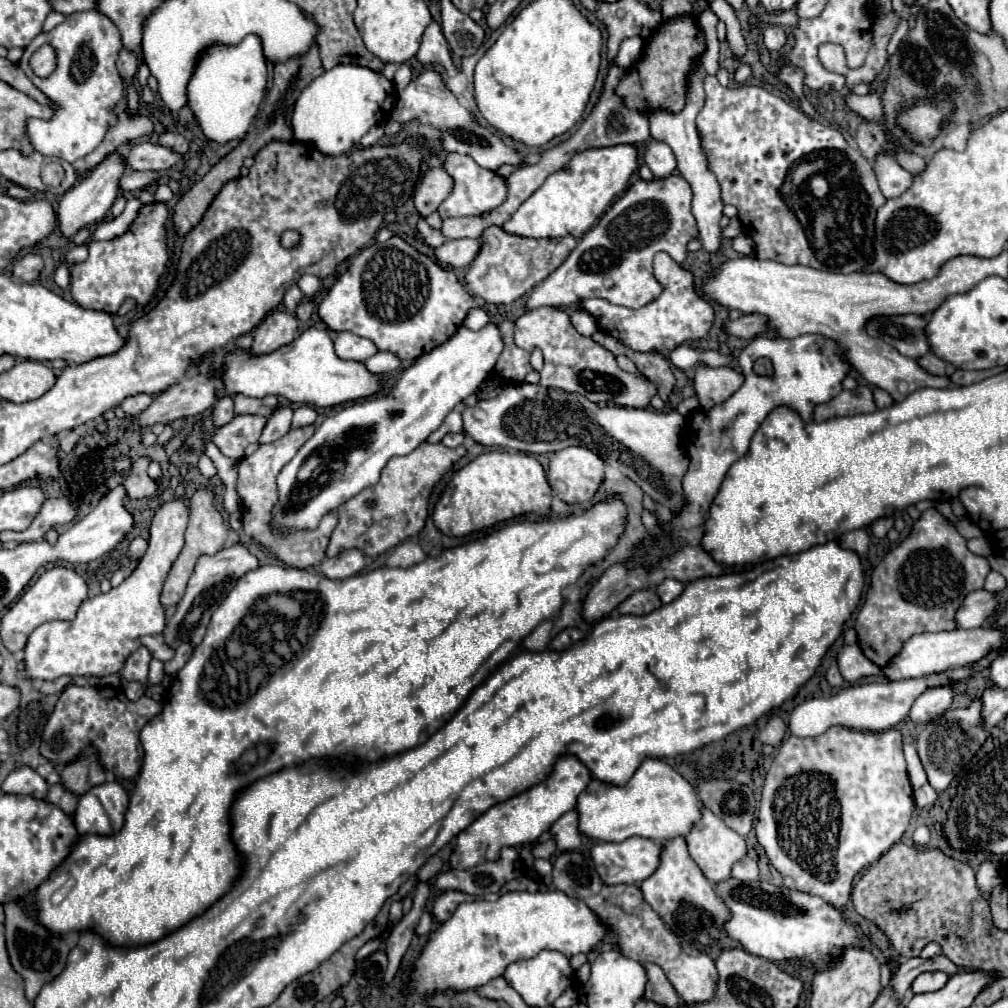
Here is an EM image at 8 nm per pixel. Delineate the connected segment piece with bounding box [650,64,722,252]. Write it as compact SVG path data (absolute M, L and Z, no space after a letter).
M698 64L694 68L694 72L688 76L688 100L686 106L680 114L672 114L666 110L656 110L650 112L650 134L656 140L666 142L676 160L678 160L678 170L682 174L682 178L690 184L694 196L692 196L692 214L698 222L698 230L700 230L700 240L704 250L708 252L716 252L720 248L720 224L718 220L722 218L722 198L720 198L720 184L716 180L716 176L708 170L708 160L706 154L700 146L700 134L696 130L696 114L702 110L704 106L704 88L702 88L702 80L704 80L706 72L704 68Z

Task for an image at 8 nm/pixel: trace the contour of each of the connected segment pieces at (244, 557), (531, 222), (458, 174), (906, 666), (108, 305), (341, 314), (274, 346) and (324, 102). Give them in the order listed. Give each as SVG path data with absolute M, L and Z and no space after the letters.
M236 544L232 548L224 548L214 556L200 556L194 574L188 580L188 588L186 594L182 596L182 600L176 606L174 616L168 620L166 628L164 628L164 642L170 648L178 648L184 642L190 642L192 632L196 626L200 624L208 624L212 612L220 606L220 602L224 600L224 596L232 590L232 586L238 582L240 576L244 576L250 570L258 568L258 560L256 556L252 556L242 544Z
M630 144L590 148L576 154L568 166L568 172L558 170L550 174L544 184L516 210L516 214L502 224L502 230L526 238L562 238L568 234L582 238L606 212L612 200L628 188L628 180L638 166L638 154Z
M448 154L444 160L444 170L452 176L454 180L454 190L452 194L438 206L440 218L450 218L450 216L480 216L486 212L492 212L496 206L500 206L506 200L506 180L500 178L496 172L480 168L472 158L462 156L462 154Z
M982 626L974 630L950 630L950 632L936 632L936 634L928 634L928 632L914 634L912 638L908 638L902 650L892 658L892 662L888 662L888 666L882 668L882 674L888 680L904 680L904 678L916 678L934 672L944 672L948 668L976 662L982 656L986 656L990 650L1000 648L1002 644L1004 644L1004 632L992 626Z
M152 202L140 208L136 220L130 224L126 234L108 242L90 242L88 258L70 268L72 298L82 308L102 310L108 314L116 314L122 302L128 298L136 300L136 304L140 306L148 304L158 288L158 280L164 274L168 262L168 244L166 244L168 216L170 212L166 204Z
M392 236L384 244L374 242L374 244L366 246L352 260L352 264L348 266L348 272L344 272L334 282L334 286L322 300L318 314L330 330L334 330L334 332L346 330L356 336L368 338L376 344L376 348L380 352L392 352L402 362L414 362L422 354L444 344L462 326L468 310L472 310L476 306L478 306L476 298L464 290L464 286L458 282L454 272L444 270L438 262L420 254L410 244L406 244L402 238Z
M270 312L264 322L254 330L254 344L250 352L268 354L278 350L280 346L290 344L298 332L298 318L292 312Z
M338 64L320 74L298 98L294 108L292 130L300 142L314 144L322 154L338 156L354 148L360 138L376 124L386 122L386 114L394 106L396 90L384 74L364 66Z

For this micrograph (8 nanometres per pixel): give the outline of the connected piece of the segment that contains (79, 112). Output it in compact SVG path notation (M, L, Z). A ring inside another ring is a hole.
M98 10L70 14L66 22L62 22L50 32L38 34L24 48L24 56L18 62L20 68L32 80L32 84L42 90L44 96L54 104L54 114L50 120L32 118L32 124L26 124L28 138L36 152L74 162L96 150L96 146L104 140L104 134L116 124L116 114L112 114L114 106L126 96L122 78L116 70L116 58L120 48L122 44L118 28ZM46 42L56 48L58 68L50 78L38 78L30 70L28 60L32 52Z

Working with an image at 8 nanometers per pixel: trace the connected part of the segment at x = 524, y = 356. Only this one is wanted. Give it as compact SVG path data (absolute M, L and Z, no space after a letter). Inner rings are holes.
M504 320L500 324L500 332L504 338L504 350L494 366L494 374L500 376L504 382L524 382L524 376L532 370L530 366L530 352L522 350L514 344L514 322Z

